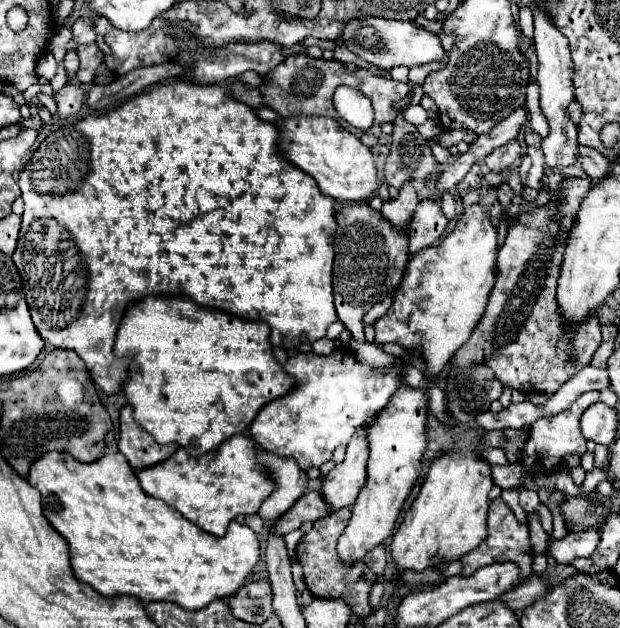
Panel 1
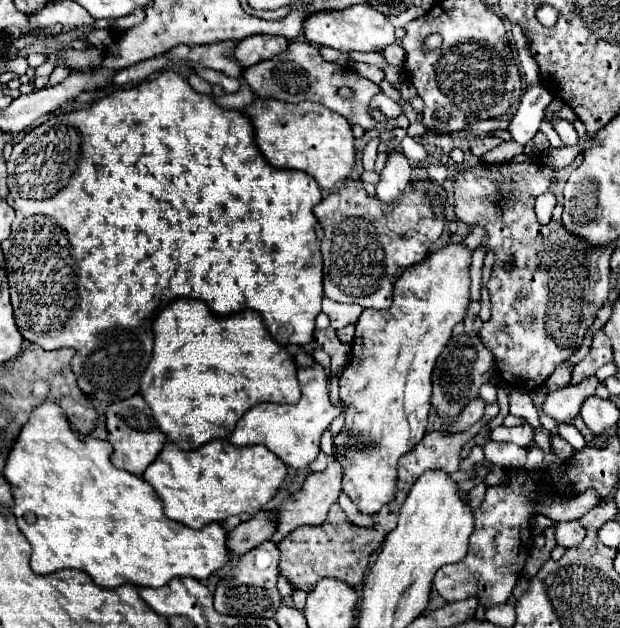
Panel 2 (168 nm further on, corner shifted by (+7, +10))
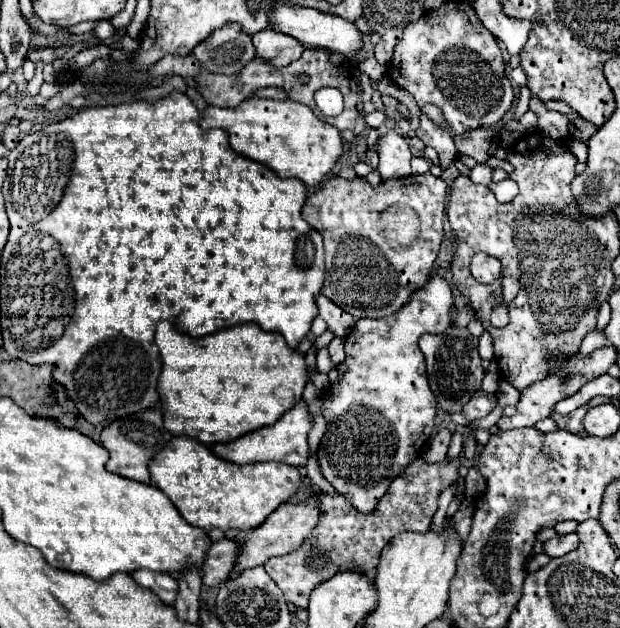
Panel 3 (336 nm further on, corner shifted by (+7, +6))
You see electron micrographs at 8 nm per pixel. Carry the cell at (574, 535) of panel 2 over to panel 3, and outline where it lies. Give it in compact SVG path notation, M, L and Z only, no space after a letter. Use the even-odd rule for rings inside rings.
M570 533L570 535L556 535L554 539L548 539L544 543L544 553L548 557L562 557L570 551L574 551L578 547L578 535Z

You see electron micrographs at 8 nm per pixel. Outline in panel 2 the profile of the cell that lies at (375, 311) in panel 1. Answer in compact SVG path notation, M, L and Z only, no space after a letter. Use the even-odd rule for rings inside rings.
M328 299L322 301L322 311L330 317L330 325L334 329L340 329L348 323L356 323L360 313L362 313L362 307L358 305L340 305L340 303L330 303Z

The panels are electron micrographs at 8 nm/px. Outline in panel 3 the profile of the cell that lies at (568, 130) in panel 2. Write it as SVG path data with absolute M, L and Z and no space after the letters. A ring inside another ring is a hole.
M532 95L530 99L530 111L536 113L538 117L538 131L548 133L552 137L566 137L568 135L568 119L564 115L560 115L558 111L550 111L544 107L544 103Z

